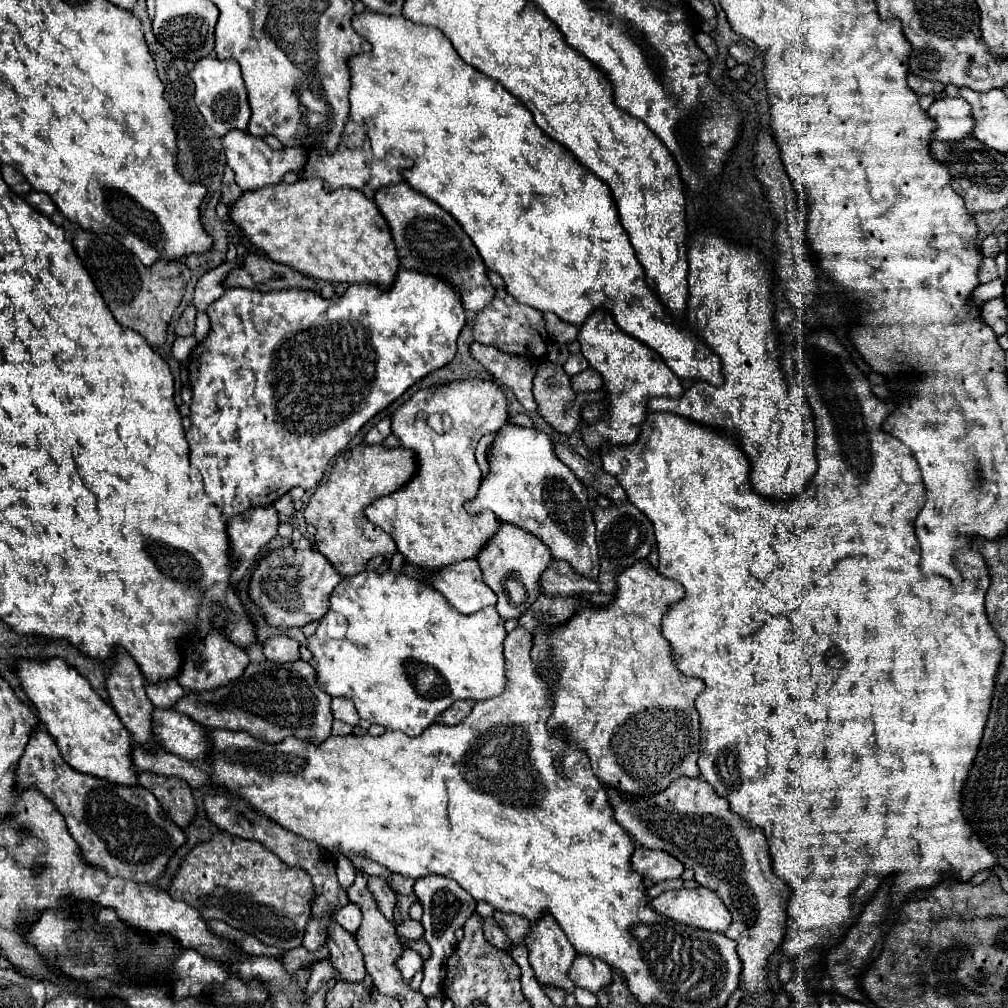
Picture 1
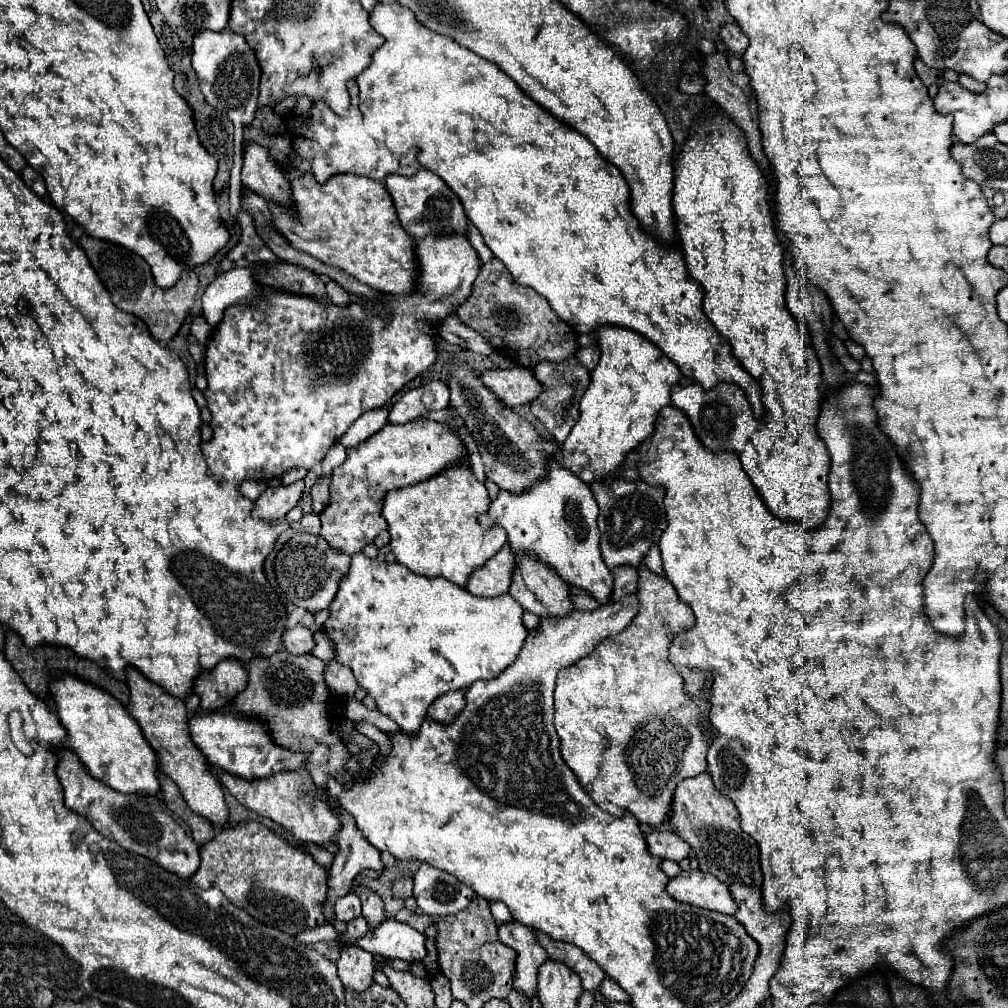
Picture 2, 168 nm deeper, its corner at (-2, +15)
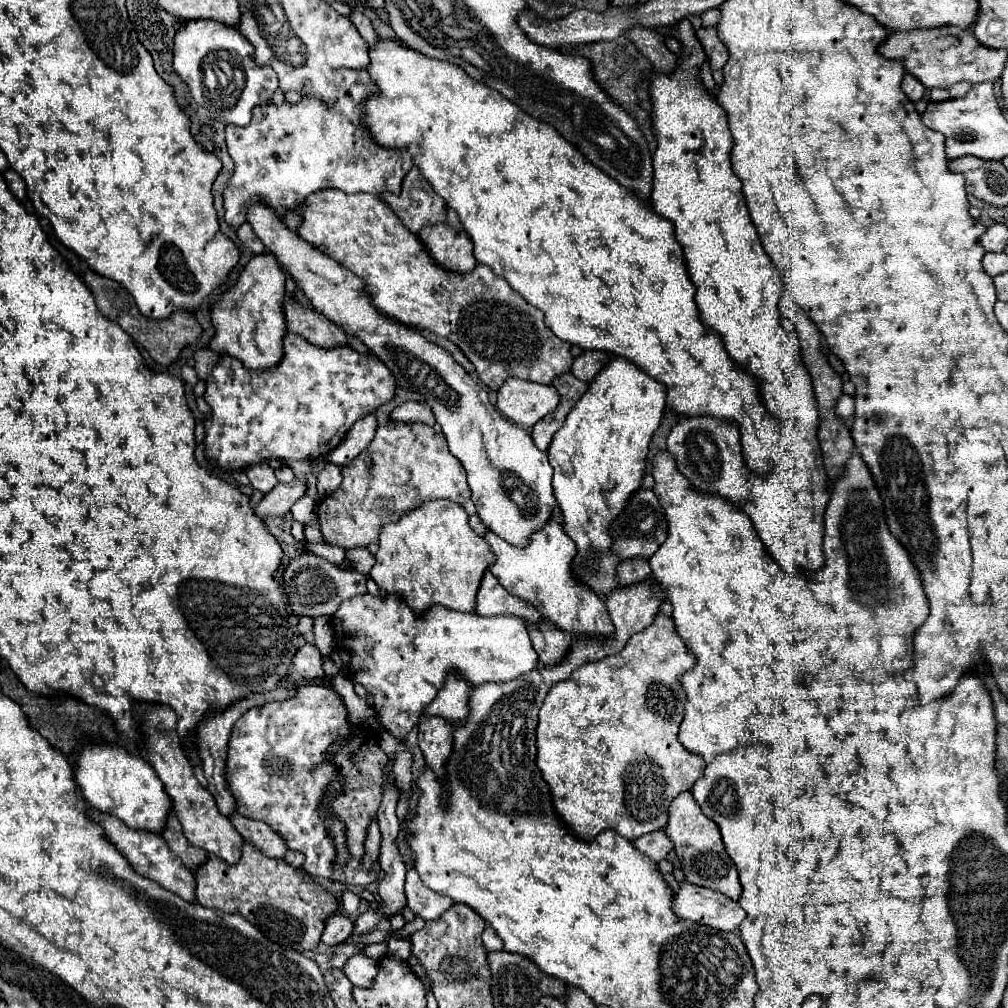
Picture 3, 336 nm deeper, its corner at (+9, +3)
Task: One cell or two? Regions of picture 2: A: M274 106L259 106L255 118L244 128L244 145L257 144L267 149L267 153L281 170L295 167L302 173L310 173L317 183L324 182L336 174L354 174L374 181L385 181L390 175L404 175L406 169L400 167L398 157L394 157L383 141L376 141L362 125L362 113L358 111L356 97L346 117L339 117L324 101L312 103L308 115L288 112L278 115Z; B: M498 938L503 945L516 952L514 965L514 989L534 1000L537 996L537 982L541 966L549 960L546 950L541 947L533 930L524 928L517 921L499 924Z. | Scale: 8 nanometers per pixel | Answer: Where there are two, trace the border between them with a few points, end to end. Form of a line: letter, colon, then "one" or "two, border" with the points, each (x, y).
A: one
B: one

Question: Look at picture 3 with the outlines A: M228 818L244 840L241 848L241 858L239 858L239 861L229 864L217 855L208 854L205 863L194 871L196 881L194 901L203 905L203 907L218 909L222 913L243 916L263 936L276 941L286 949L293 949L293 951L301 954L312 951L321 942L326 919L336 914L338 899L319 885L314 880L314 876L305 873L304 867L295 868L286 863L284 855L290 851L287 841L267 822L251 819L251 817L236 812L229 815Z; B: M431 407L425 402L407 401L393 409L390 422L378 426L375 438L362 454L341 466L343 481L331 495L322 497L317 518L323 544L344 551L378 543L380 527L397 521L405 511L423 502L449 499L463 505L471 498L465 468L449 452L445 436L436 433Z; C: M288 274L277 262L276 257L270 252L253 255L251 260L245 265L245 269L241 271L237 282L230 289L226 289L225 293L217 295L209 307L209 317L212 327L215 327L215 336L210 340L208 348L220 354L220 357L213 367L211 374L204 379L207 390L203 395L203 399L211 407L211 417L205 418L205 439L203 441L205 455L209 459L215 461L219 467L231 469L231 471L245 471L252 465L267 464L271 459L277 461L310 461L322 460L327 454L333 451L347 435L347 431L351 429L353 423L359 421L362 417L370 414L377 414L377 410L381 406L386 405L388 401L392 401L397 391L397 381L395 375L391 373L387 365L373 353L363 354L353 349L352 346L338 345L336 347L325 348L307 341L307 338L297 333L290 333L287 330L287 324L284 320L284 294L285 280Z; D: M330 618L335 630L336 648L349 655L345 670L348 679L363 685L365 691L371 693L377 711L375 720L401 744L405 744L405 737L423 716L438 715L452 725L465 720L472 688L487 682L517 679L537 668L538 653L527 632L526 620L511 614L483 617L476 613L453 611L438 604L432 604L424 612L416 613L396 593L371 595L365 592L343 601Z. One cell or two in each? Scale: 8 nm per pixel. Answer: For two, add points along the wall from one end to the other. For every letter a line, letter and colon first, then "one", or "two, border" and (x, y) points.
A: two, border (244, 842), (252, 843), (269, 856), (283, 858)
B: two, border (390, 421), (419, 421), (431, 426)
C: two, border (287, 330), (281, 340), (282, 356), (274, 365), (253, 369), (226, 352), (220, 354)
D: two, border (471, 688), (463, 679), (451, 675), (429, 704), (424, 715)

